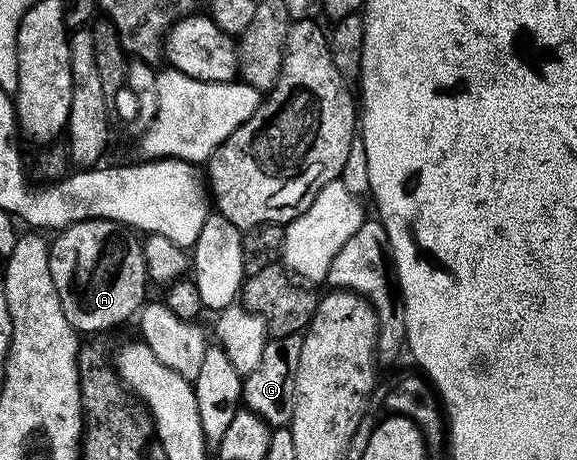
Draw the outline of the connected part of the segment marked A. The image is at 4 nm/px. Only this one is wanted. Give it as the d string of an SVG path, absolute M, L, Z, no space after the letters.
M80 221L60 230L49 247L51 279L59 291L59 303L67 323L78 334L101 333L112 325L121 325L146 304L144 251L134 230L118 221Z

